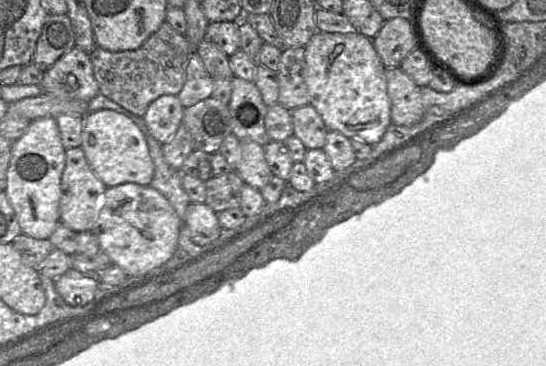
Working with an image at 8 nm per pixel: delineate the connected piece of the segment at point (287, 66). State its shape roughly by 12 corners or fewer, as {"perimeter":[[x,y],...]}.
{"perimeter":[[305,47],[283,48],[278,103],[309,104],[303,78]]}

